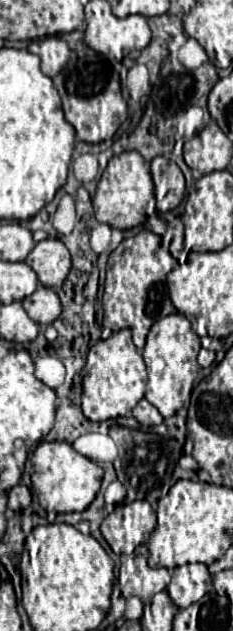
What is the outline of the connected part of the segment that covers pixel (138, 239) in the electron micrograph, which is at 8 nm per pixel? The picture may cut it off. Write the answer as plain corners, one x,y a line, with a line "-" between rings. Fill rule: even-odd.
168,229
163,236
144,230
132,238
122,240
122,244
108,258
106,284
102,294
104,326
114,332
122,328
130,328
134,344
140,350
144,348
150,326
158,318
176,312
168,294
168,286
166,286
166,276
177,264
169,252
172,238
171,229

